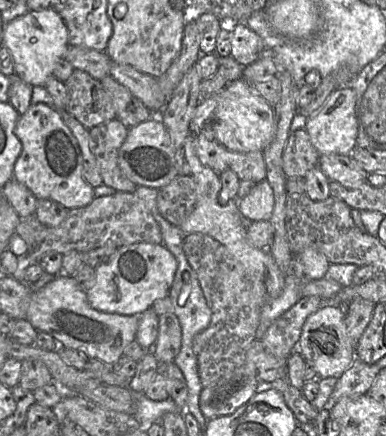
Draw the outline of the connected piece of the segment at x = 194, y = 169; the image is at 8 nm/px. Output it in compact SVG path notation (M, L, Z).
M190 133L182 146L185 160L191 169L191 176L198 186L198 199L192 213L179 226L185 234L204 233L223 244L233 257L238 260L250 274L264 281L265 256L267 249L258 249L249 244L246 237L246 227L242 222L242 214L239 211L235 199L229 199L226 205L218 203L218 195L221 190L219 175L208 166L201 163L196 153L196 136Z

